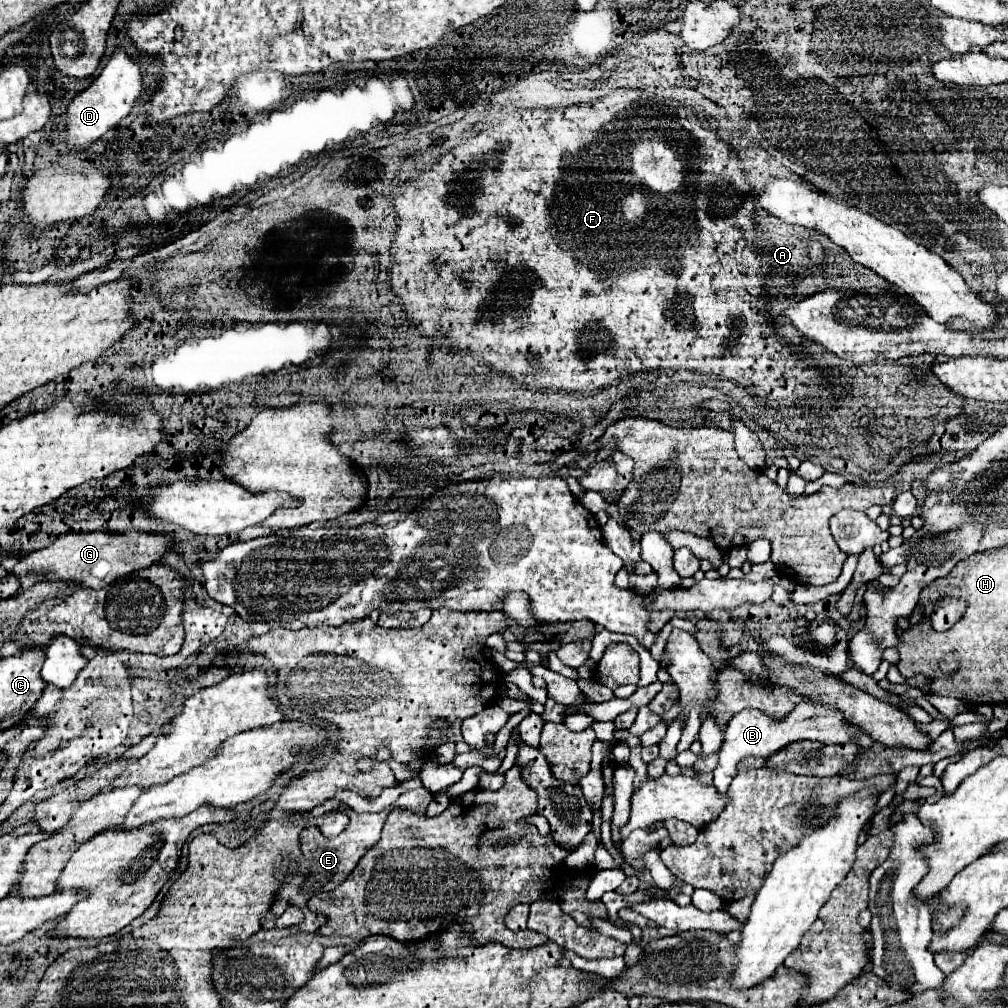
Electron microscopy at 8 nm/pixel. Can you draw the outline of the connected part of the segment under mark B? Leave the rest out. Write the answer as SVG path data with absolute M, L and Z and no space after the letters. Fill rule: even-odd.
M805 700L797 702L797 708L783 720L771 720L759 710L743 710L733 716L725 730L725 742L719 752L719 764L715 768L714 786L717 786L719 794L725 794L731 780L737 776L737 762L745 756L769 756L781 750L781 746L787 746L789 742L797 740L817 740L825 744L845 744L855 742L855 732L861 732L859 728L847 724L839 710L833 710L829 706L813 706Z

